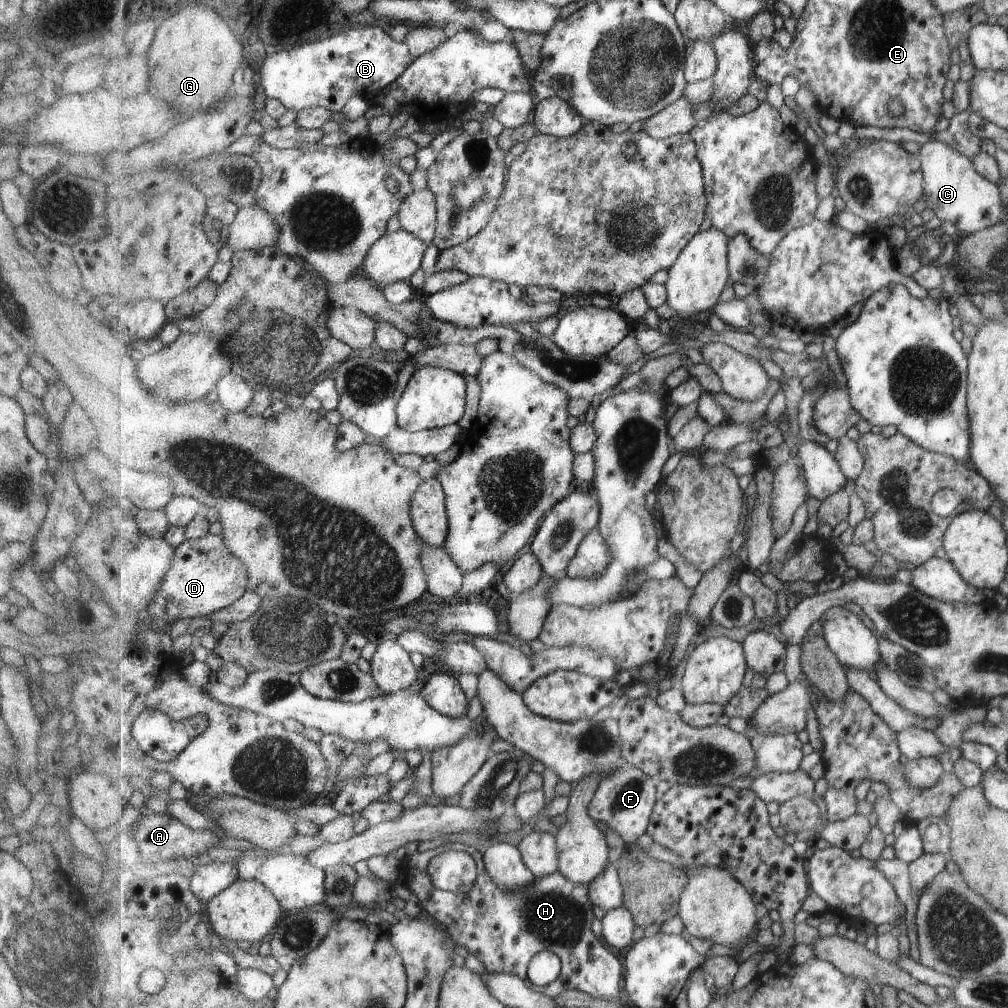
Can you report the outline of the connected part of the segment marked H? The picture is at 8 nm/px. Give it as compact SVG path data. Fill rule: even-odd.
M451 844L426 852L415 851L407 865L407 888L421 911L433 916L448 931L456 943L484 965L489 973L507 973L528 981L527 968L535 954L549 951L562 962L562 971L555 981L537 988L545 996L557 998L565 990L581 990L595 998L617 1000L625 990L625 966L593 932L593 902L589 885L575 883L561 872L541 876L527 891L507 892L487 874L484 858L477 860L479 878L468 893L438 890L428 876L430 861L448 851L469 852L473 858L481 852L474 846Z

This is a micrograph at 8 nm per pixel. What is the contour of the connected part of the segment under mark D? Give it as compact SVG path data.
M207 534L200 540L187 539L177 548L173 566L167 572L155 600L151 602L151 610L147 610L144 615L171 619L173 622L185 618L207 617L207 614L228 608L245 596L248 583L249 568L239 556L234 556L229 551L222 535Z

